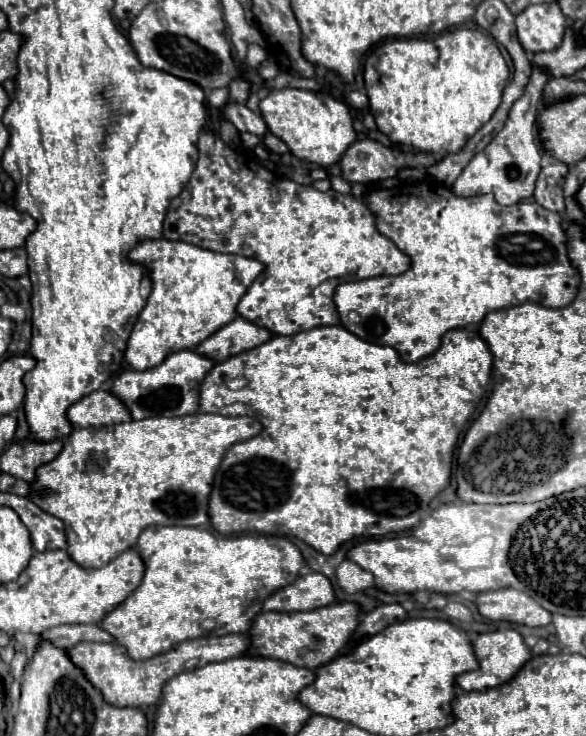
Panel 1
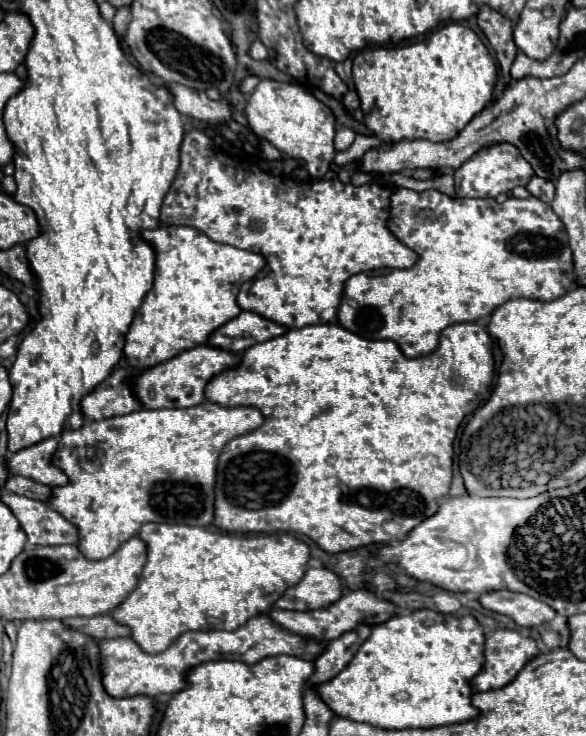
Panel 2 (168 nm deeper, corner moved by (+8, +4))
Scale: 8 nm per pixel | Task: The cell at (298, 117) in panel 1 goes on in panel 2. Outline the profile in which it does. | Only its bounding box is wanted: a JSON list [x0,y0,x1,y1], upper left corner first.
[245,80,335,178]

